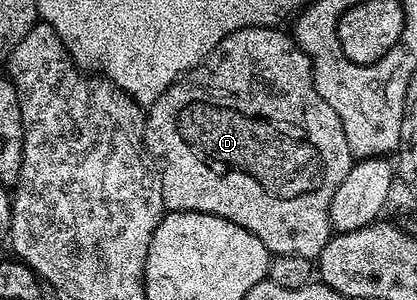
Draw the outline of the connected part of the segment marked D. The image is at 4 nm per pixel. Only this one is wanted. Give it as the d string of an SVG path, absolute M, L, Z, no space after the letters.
M244 27L235 33L231 33L214 51L205 58L201 64L187 75L181 76L176 83L170 85L161 94L159 101L155 101L149 108L145 117L145 146L157 155L162 155L169 162L163 183L165 206L169 211L198 211L208 215L218 215L259 237L263 245L273 255L294 255L313 261L321 254L331 236L331 224L329 221L329 206L331 197L335 197L335 189L347 177L347 173L353 169L355 157L347 145L347 137L343 133L343 127L339 121L339 115L335 109L319 97L319 93L313 84L313 66L310 59L296 39L288 32L273 27Z

